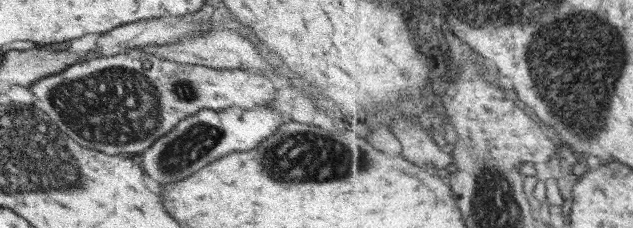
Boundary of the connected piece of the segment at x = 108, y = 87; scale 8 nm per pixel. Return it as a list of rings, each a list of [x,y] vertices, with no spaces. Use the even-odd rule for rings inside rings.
[[[137,49],[113,57],[99,57],[71,65],[62,73],[48,75],[30,85],[33,106],[41,109],[73,141],[89,149],[112,156],[141,154],[169,133],[178,121],[202,110],[221,112],[227,108],[253,109],[275,99],[277,89],[265,76],[249,75],[241,70],[212,69],[201,65],[175,63],[144,54]]]

